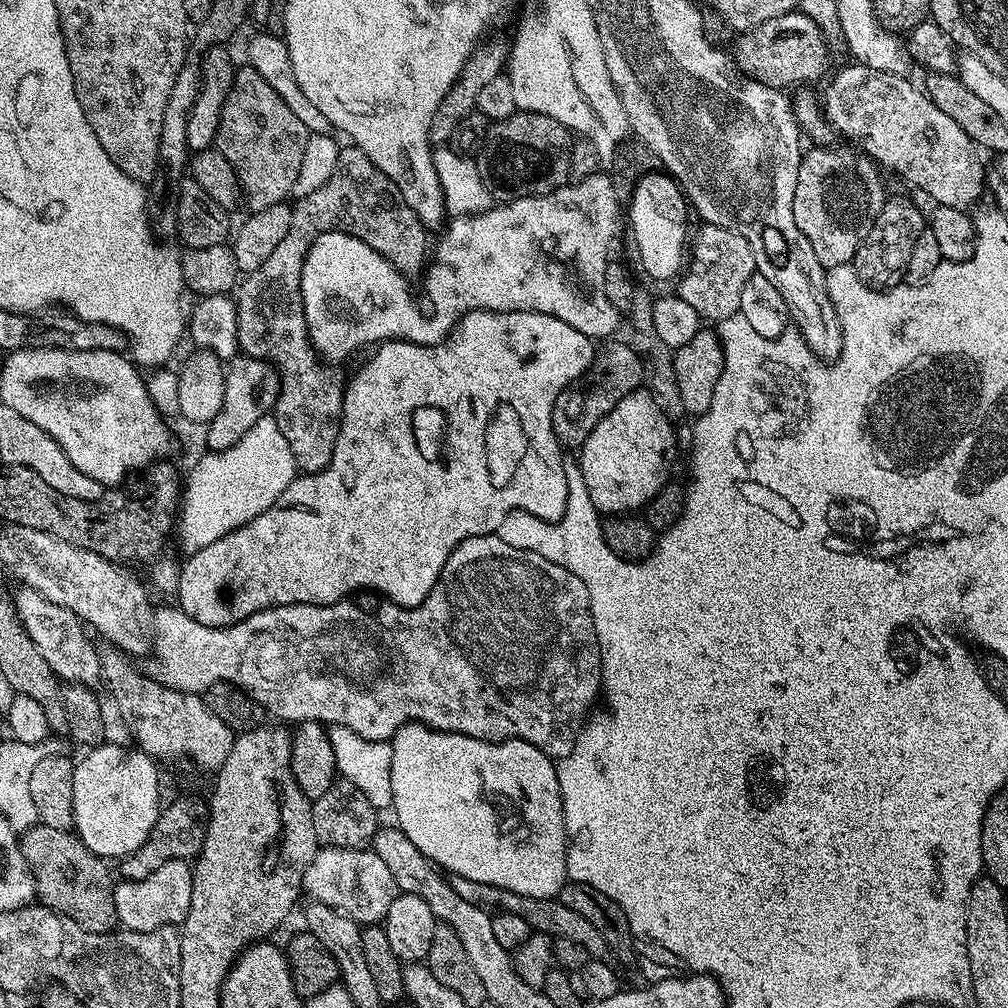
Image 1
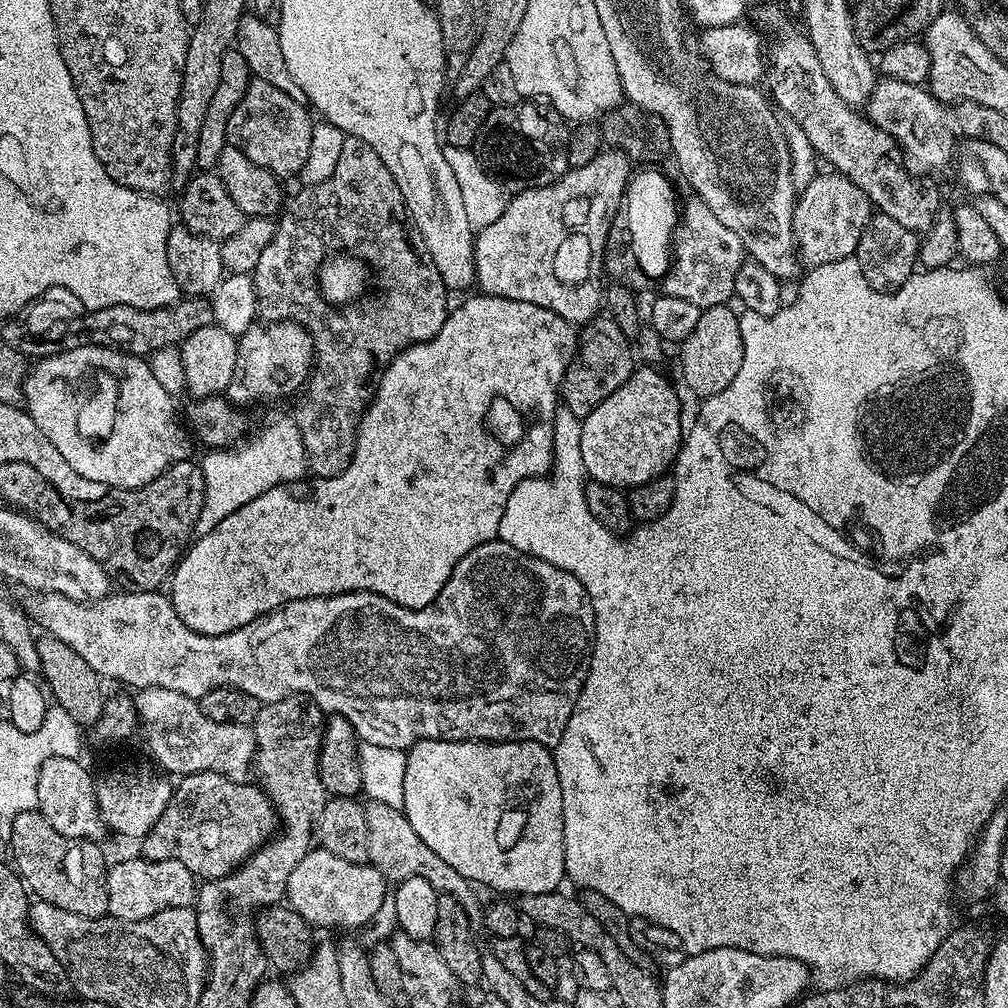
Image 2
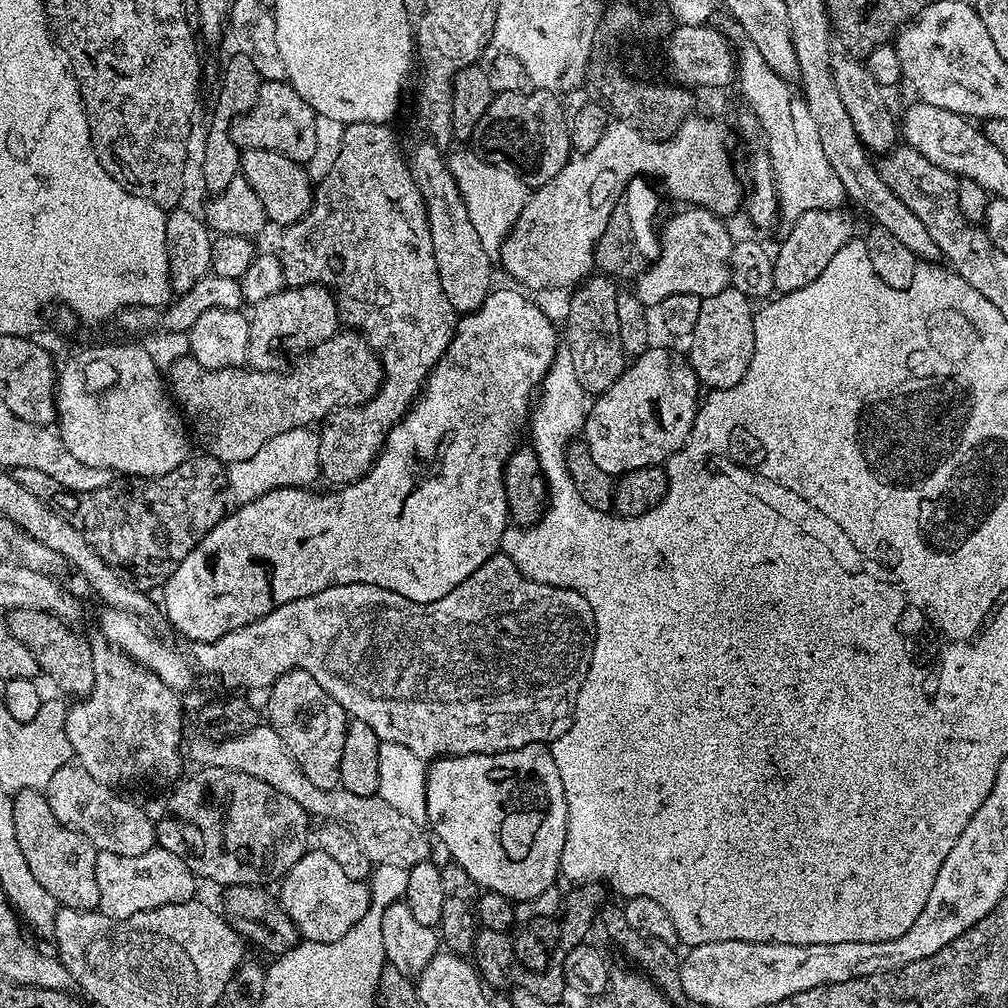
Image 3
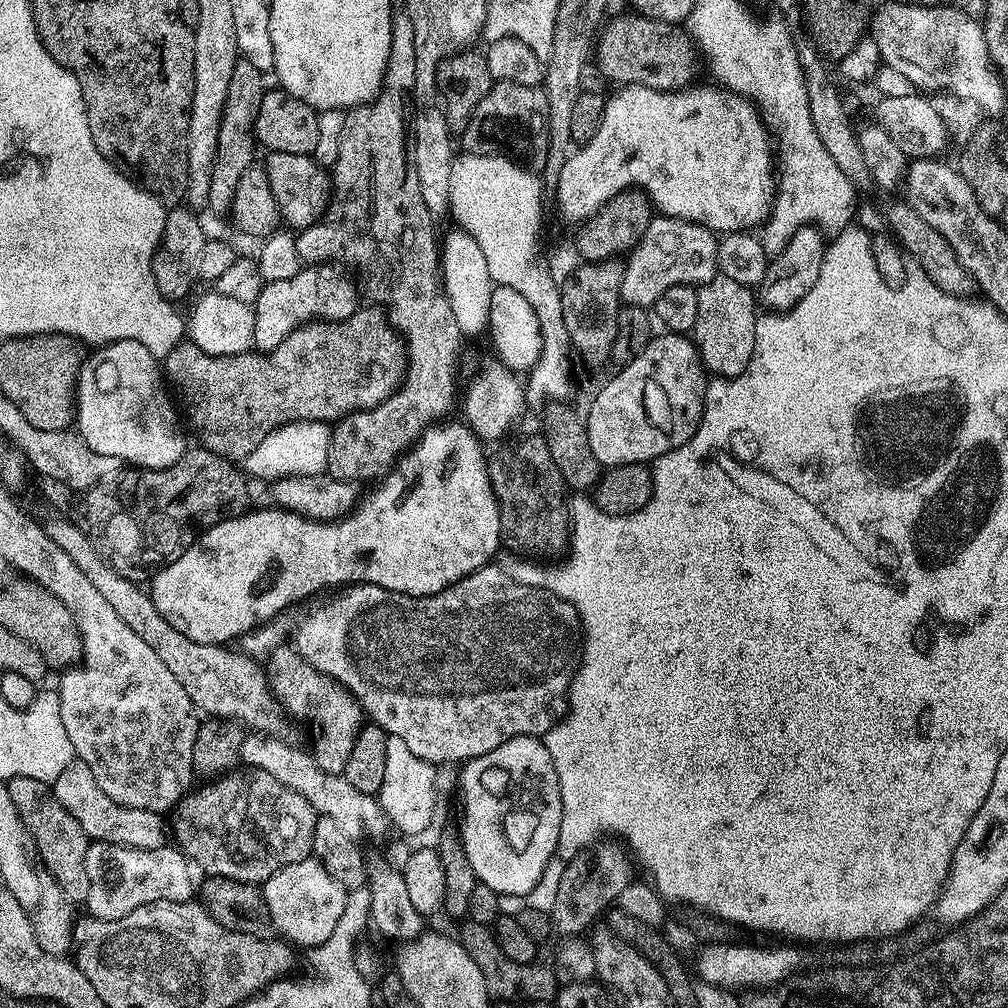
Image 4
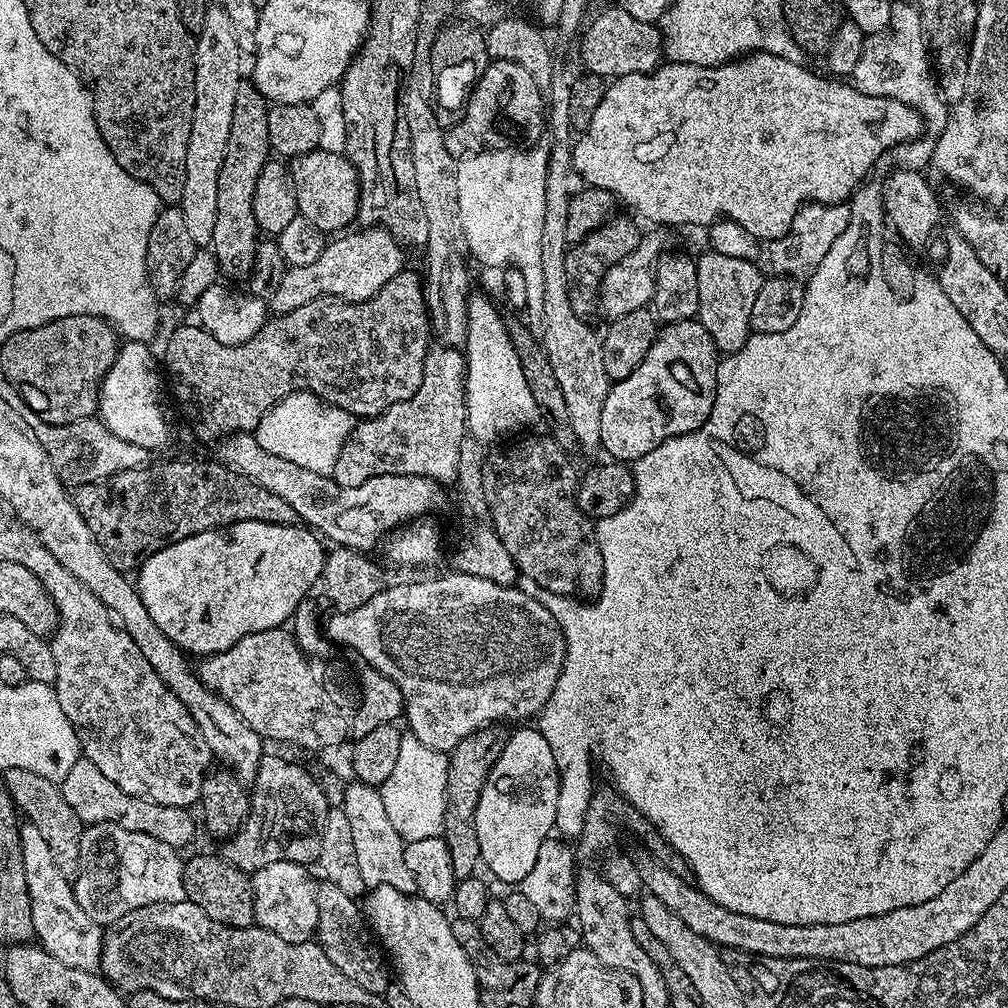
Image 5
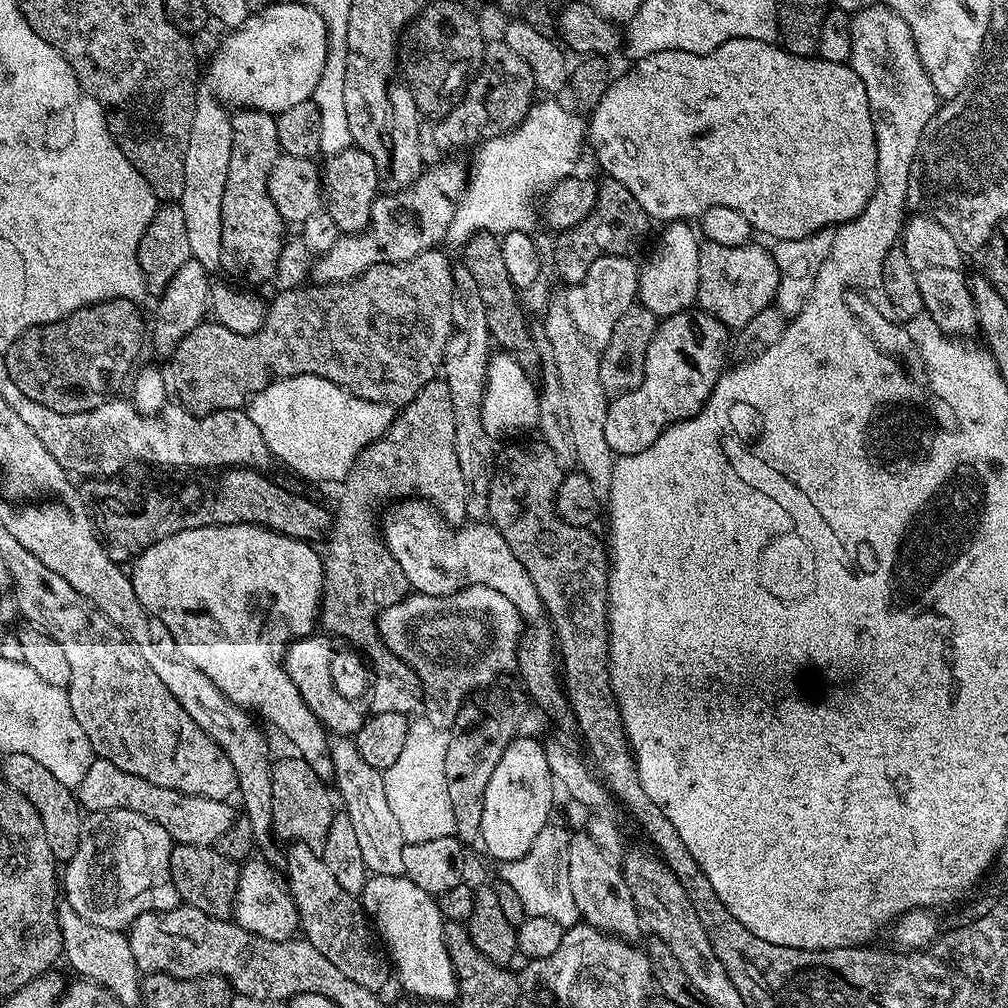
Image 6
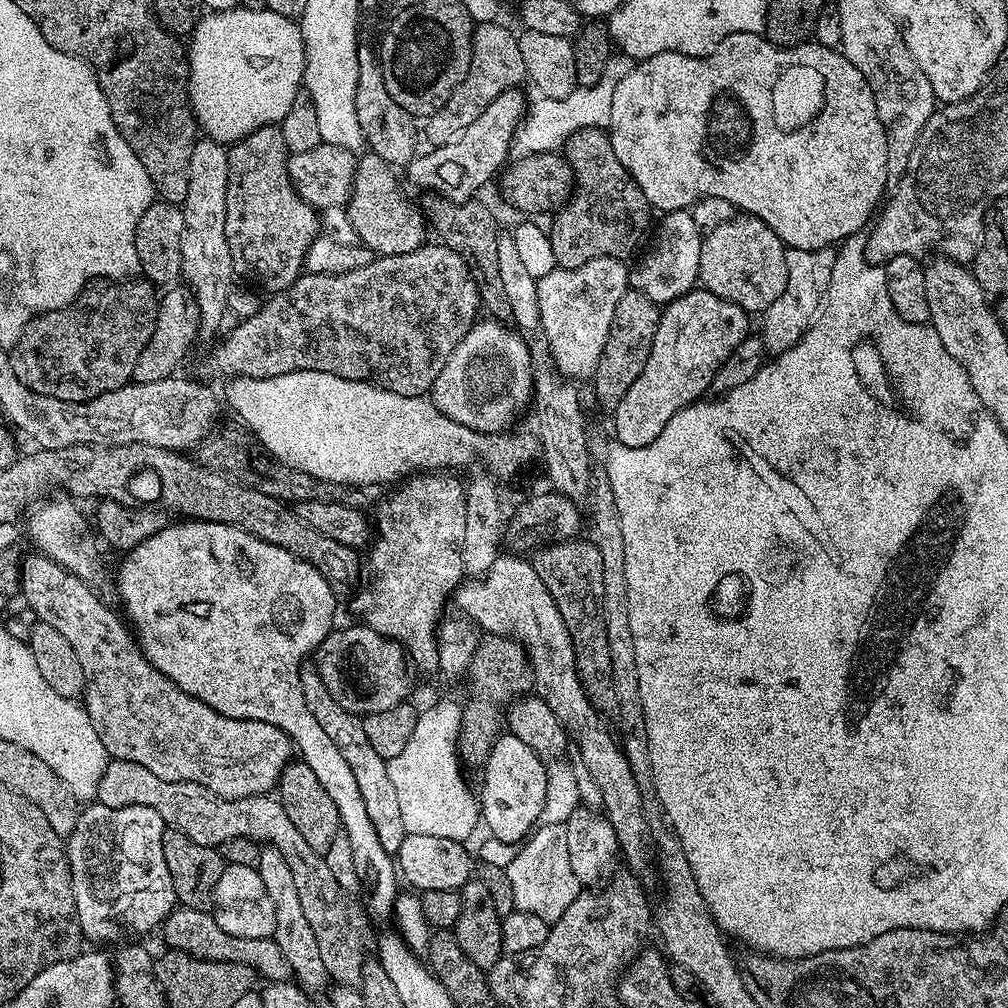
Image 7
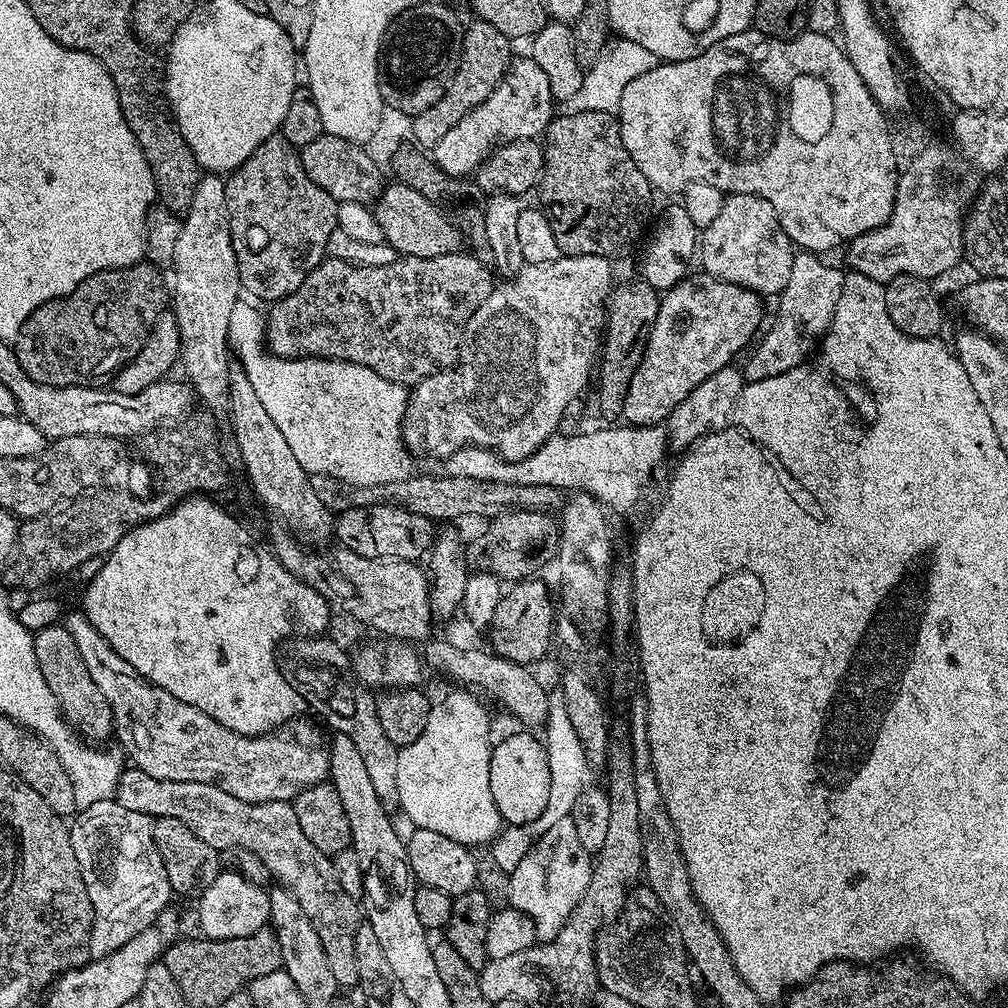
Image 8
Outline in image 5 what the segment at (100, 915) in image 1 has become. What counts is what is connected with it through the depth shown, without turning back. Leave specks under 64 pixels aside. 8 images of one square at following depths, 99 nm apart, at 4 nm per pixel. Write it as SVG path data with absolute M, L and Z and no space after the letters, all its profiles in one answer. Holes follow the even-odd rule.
M17 768L3 769L2 783L8 787L10 798L16 803L23 819L29 824L38 826L46 846L50 846L50 855L58 865L58 870L62 870L64 876L75 877L80 870L80 843L86 826L80 821L78 814L70 810L66 798L62 798L59 783L50 778L42 778L42 774L34 774L34 770Z

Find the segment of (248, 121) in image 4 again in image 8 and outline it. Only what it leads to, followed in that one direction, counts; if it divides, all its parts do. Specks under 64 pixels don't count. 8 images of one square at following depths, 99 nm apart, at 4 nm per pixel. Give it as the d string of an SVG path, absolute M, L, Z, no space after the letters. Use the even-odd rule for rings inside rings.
M279 134L266 138L227 177L224 189L241 289L267 302L294 294L326 259L330 234L338 222L338 201L308 177L298 149Z

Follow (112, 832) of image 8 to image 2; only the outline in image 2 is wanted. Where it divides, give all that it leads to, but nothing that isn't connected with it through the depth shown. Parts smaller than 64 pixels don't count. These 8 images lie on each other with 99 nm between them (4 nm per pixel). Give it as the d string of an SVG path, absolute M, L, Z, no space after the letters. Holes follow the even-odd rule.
M135 859L120 860L116 865L113 863L109 867L106 878L109 916L126 922L138 922L167 908L193 907L198 891L198 880L190 870L186 870L186 866L182 866L182 862Z

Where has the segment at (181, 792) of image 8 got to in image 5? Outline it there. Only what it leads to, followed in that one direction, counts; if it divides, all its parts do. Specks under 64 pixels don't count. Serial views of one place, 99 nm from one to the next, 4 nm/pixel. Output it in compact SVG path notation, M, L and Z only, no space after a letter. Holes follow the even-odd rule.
M82 758L78 762L74 762L74 766L70 766L70 774L66 774L66 778L59 781L59 786L62 790L62 798L66 798L70 810L74 810L74 814L78 814L78 818L85 826L110 822L122 826L126 830L134 830L138 834L150 834L150 838L158 838L158 842L166 842L166 846L177 850L184 850L184 847L196 836L198 820L197 817L195 820L191 816L193 813L189 809L178 806L162 806L153 800L126 794L118 786L114 786L114 782L110 782L110 778L106 778L106 774L102 774L102 770L98 770L98 766L94 766L94 762L89 760ZM327 882L321 883L316 893L318 894L318 926L315 939L322 946L322 950L326 950L326 958L330 958L330 962L334 962L334 966L338 966L338 970L342 970L346 978L358 982L362 990L370 990L370 994L383 997L390 983L390 964L369 927L357 897L342 894L338 886Z

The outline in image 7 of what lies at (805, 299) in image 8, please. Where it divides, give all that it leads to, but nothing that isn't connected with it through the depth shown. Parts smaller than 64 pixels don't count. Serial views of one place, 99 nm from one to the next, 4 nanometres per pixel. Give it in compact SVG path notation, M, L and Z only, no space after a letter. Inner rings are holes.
M785 247L786 254L786 290L774 298L769 308L762 313L764 319L764 350L768 354L779 354L790 350L804 336L804 331L816 319L828 294L830 270L834 270L837 249L820 248L816 252L807 252L797 248Z

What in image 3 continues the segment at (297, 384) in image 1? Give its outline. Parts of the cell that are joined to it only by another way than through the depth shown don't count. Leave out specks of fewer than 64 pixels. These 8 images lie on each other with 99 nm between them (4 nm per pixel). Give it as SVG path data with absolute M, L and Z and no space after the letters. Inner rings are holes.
M358 122L357 124L349 124L345 127L342 134L342 150L335 160L334 166L330 169L330 174L326 174L326 178L322 178L315 185L314 203L311 210L298 222L287 225L281 231L284 233L280 236L280 248L278 247L280 265L284 271L285 285L300 288L303 284L329 286L328 284L336 283L340 287L336 292L336 304L340 307L340 312L344 315L345 322L348 323L345 325L349 329L359 330L365 337L373 338L372 336L376 336L374 344L378 349L380 363L384 370L384 381L380 383L380 389L374 394L374 398L370 398L366 403L359 404L358 406L335 408L330 415L324 417L322 423L319 425L318 462L320 463L320 474L325 481L328 479L332 483L329 485L332 486L353 484L355 480L361 480L372 469L376 455L384 448L389 430L408 413L409 408L412 407L414 401L419 397L420 389L424 387L424 381L427 380L429 372L431 372L433 366L438 363L444 351L450 346L452 333L456 330L458 319L456 309L450 306L450 298L446 298L446 290L442 290L442 278L438 278L438 262L434 258L434 246L430 242L428 211L424 199L412 177L409 161L406 159L405 153L404 156L400 153L400 144L396 141L396 136L390 129L391 127L388 124L371 124L370 122ZM356 272L368 272L360 280L361 286L366 291L372 292L369 294L368 300L364 300L362 293L355 292Z

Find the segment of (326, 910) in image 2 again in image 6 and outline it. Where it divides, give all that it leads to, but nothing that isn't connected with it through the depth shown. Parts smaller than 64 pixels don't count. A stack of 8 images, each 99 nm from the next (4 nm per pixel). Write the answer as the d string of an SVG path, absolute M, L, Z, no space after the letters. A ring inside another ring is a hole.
M249 858L239 865L240 877L238 890L234 898L231 919L242 930L270 938L274 942L293 939L300 926L300 916L296 912L296 903L285 885L278 877L277 869L260 858Z

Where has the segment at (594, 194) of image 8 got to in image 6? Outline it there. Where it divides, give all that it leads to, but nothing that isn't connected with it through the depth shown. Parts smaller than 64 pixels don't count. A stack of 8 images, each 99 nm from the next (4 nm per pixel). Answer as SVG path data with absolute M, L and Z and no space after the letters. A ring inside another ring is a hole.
M605 179L599 185L597 194L597 202L592 212L578 222L576 226L561 231L555 238L556 245L552 248L552 260L556 263L556 272L565 280L565 285L583 284L586 278L586 270L590 270L590 266L598 258L603 256L628 256L639 246L644 240L644 235L648 232L648 224L650 225L650 217L646 214L646 210L642 210L642 206L638 206L638 198L634 198L634 194L630 194L630 190L626 190L626 186L622 186L622 182L617 180Z

